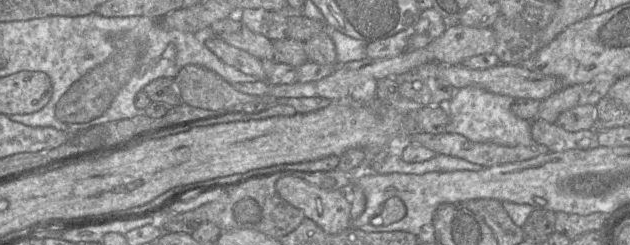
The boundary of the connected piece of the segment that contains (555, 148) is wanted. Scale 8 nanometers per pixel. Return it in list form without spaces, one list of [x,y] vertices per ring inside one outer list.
[[[545,120],[531,121],[531,136],[538,143],[545,145],[550,152],[564,152],[566,150],[588,150],[599,147],[597,132],[595,130],[581,130],[569,132]]]

